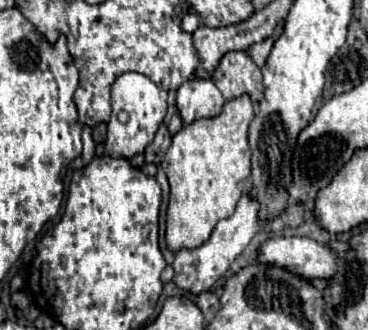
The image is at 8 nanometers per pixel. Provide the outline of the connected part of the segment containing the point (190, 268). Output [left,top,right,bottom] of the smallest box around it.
[173,193,259,295]

